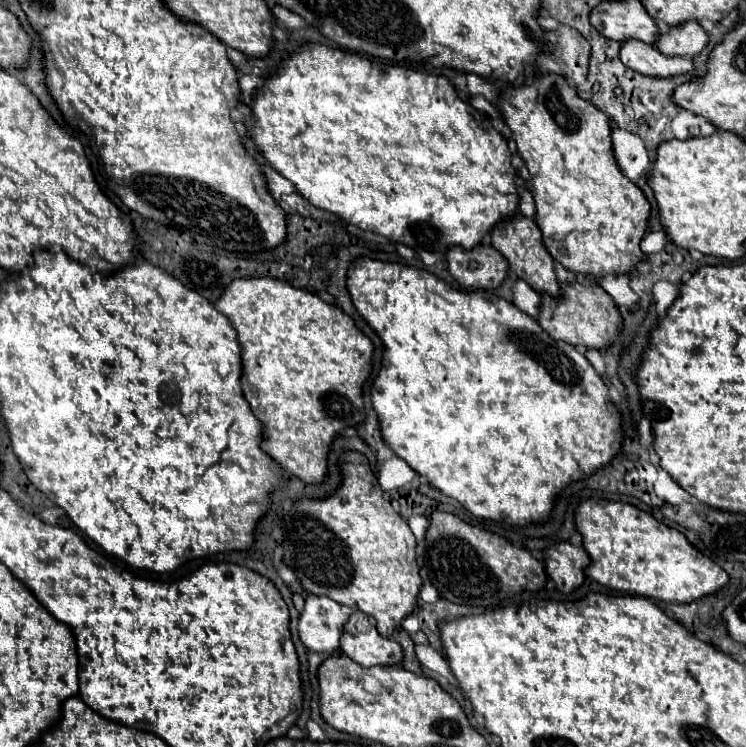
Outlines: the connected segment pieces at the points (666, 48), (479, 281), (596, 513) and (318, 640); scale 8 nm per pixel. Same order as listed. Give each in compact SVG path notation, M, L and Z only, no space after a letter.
M684 22L684 26L672 26L668 32L660 32L656 48L668 56L696 56L708 44L708 34L698 22Z
M480 244L472 250L452 246L446 260L450 274L464 288L498 288L508 272L508 260L490 244Z
M588 498L582 500L576 508L576 530L582 534L582 544L590 556L590 564L586 568L586 574L624 594L634 594L634 596L644 596L652 600L662 600L662 602L694 602L702 596L714 594L728 582L728 574L712 562L708 556L700 554L686 538L682 532L676 528L670 528L662 522L658 522L652 514L626 504L626 502L614 502L614 500L602 500L602 498Z
M306 596L298 620L298 636L308 650L334 652L340 648L340 632L348 620L346 610L326 596Z

